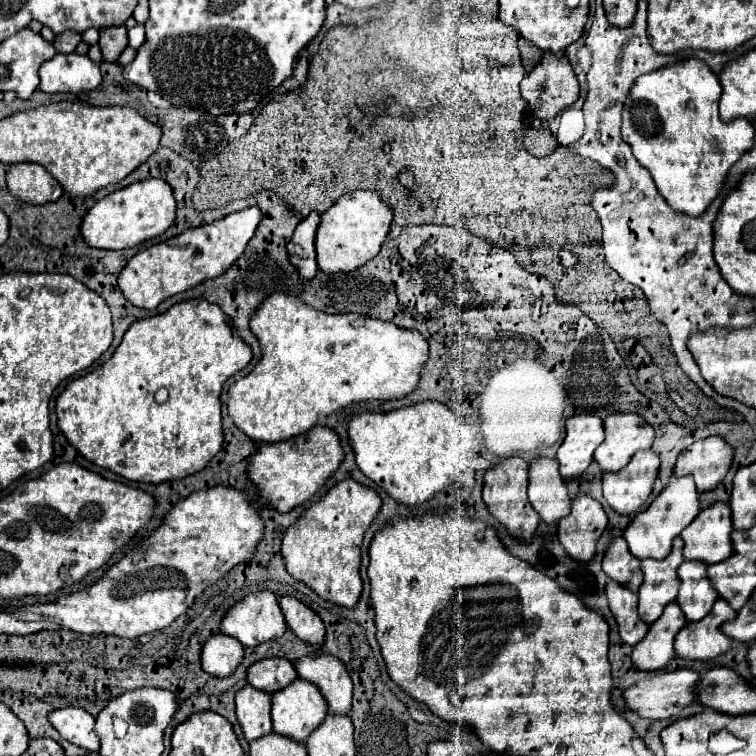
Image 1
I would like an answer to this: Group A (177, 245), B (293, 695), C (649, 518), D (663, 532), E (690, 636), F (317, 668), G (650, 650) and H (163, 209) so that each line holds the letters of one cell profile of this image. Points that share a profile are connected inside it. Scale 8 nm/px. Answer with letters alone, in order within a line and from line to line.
A
B
C D
E
F
G
H

